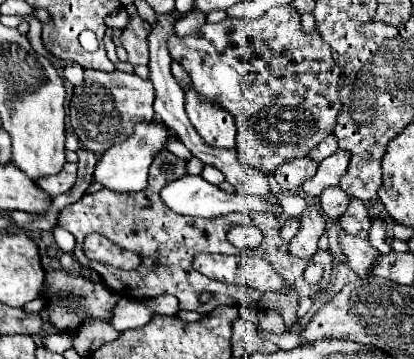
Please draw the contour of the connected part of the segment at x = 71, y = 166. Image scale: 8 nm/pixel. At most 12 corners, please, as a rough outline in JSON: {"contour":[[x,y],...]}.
{"contour":[[65,163],[61,173],[39,177],[35,183],[49,195],[73,187],[77,163]]}

